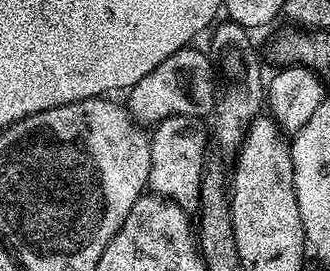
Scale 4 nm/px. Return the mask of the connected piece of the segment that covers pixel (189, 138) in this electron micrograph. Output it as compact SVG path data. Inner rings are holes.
M172 116L160 121L150 134L151 156L149 191L167 198L187 211L193 211L200 200L201 176L206 165L206 146L210 144L207 125L199 118Z

